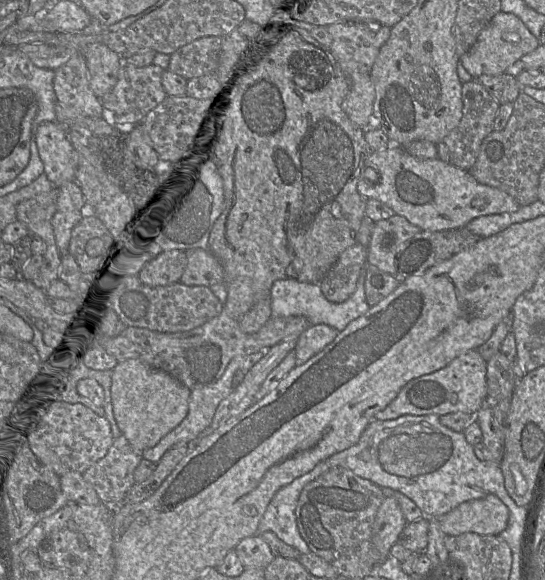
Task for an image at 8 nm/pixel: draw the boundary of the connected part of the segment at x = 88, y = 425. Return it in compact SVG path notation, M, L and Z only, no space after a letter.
M42 404L33 411L26 423L24 441L33 457L60 477L71 471L83 474L105 457L114 438L108 420L85 405Z

